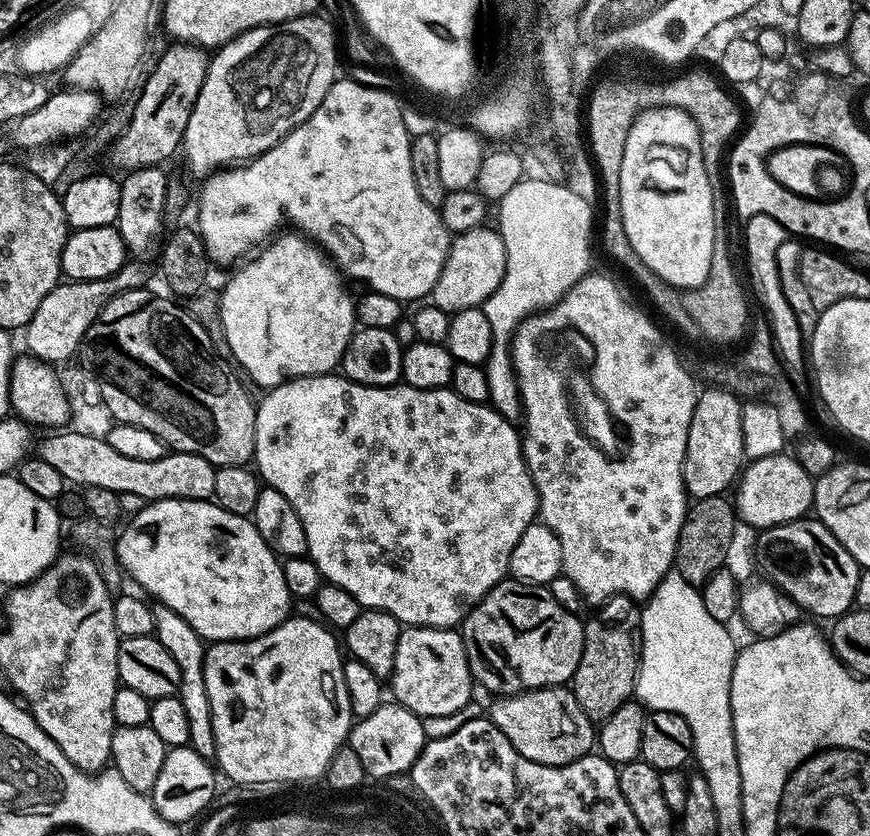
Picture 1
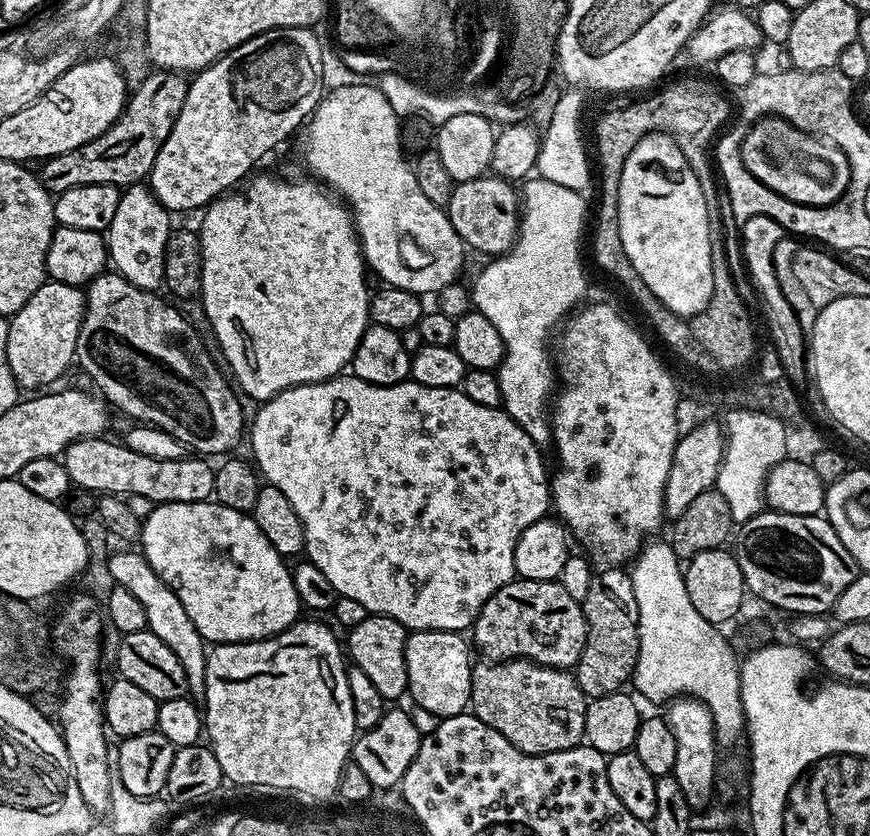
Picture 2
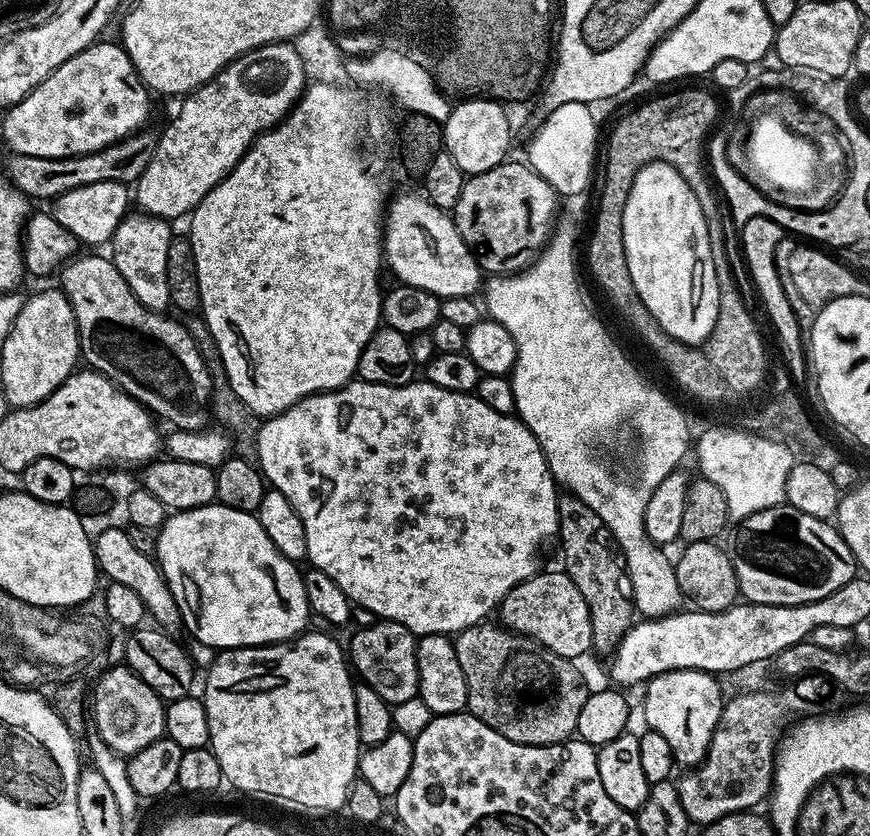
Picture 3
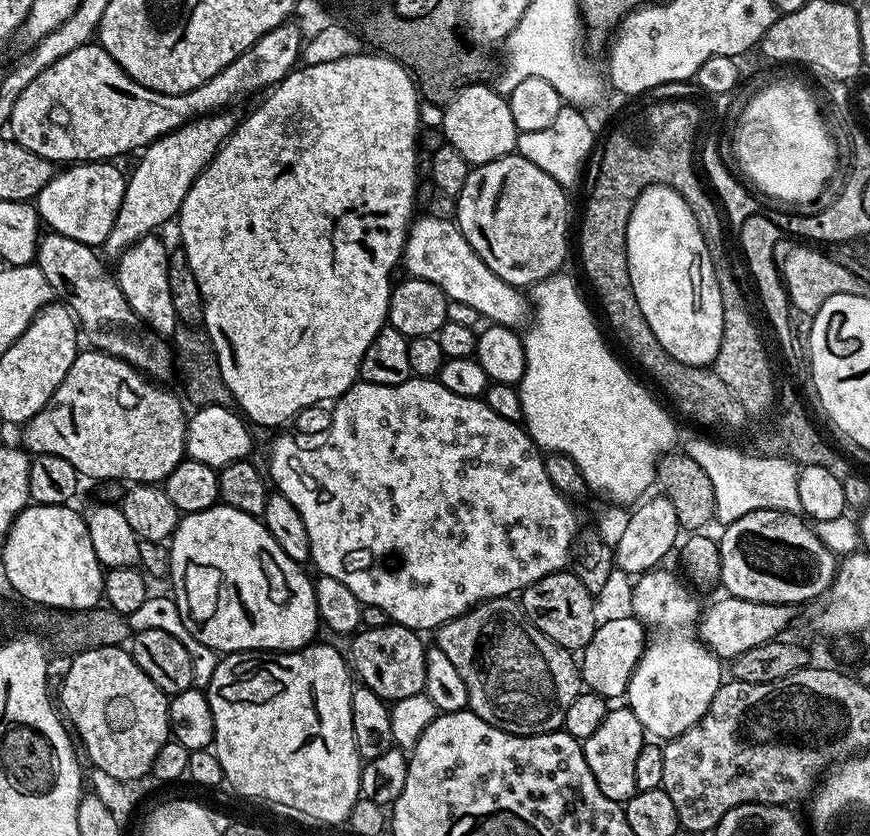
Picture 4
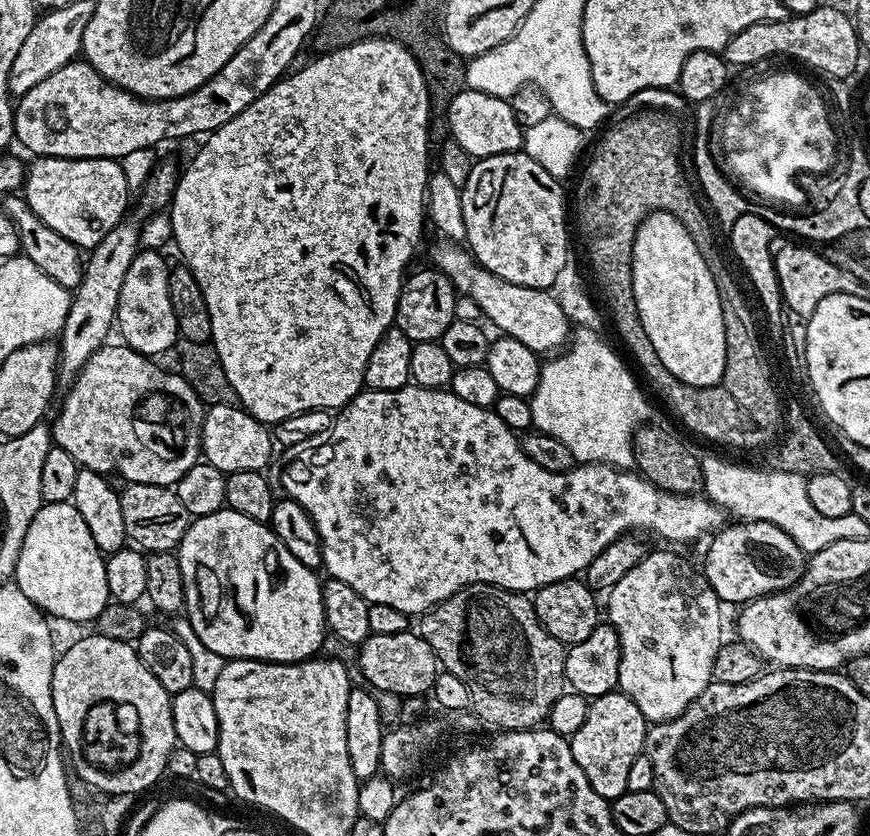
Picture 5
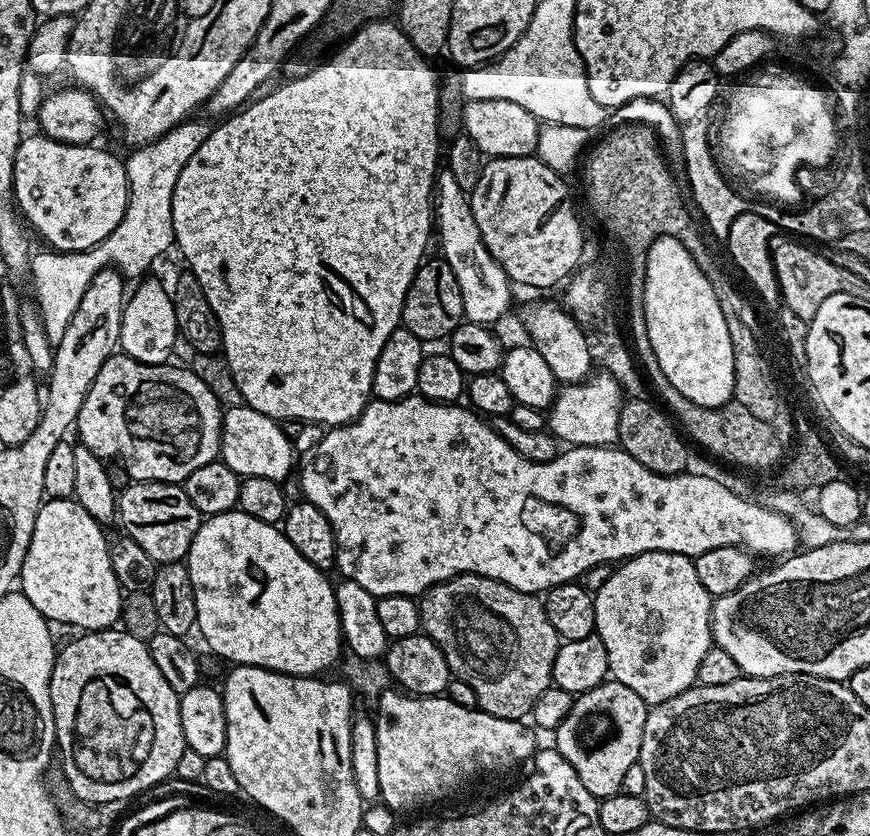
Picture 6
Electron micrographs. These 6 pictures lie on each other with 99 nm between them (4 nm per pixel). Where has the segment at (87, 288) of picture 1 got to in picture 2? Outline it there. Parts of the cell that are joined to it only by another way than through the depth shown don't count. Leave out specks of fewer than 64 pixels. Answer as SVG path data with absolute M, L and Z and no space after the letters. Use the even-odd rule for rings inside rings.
M49 279L33 294L30 302L22 306L22 310L10 317L6 358L12 377L21 389L47 389L52 386L47 384L54 383L68 367L73 367L78 330L84 317L85 299L85 293L77 285Z

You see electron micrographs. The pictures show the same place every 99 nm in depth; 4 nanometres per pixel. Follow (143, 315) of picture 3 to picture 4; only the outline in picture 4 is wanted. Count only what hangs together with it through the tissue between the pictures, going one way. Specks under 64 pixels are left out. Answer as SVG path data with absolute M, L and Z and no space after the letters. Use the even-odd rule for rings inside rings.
M49 231L41 235L40 244L36 248L36 267L46 274L46 282L50 282L53 293L72 310L73 316L81 333L88 335L88 340L93 349L105 352L111 356L122 358L130 366L134 366L145 376L157 381L167 381L167 376L172 372L172 360L174 364L174 348L165 337L156 335L144 321L134 314L130 302L126 302L126 294L122 294L120 284L111 271L104 269L105 261L101 253L91 244L74 242L74 238L66 238L62 234Z

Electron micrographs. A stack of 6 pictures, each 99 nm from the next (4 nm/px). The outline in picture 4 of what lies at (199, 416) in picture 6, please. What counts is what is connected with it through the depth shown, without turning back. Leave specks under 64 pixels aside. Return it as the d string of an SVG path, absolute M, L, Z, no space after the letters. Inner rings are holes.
M77 351L66 378L62 378L58 390L54 390L50 402L28 420L23 429L23 447L37 456L54 454L66 458L81 477L88 479L89 476L92 482L122 480L155 485L167 480L186 456L188 416L184 412L185 401L180 401L170 389L164 388L168 386L145 376L122 358L105 352L87 351Z

